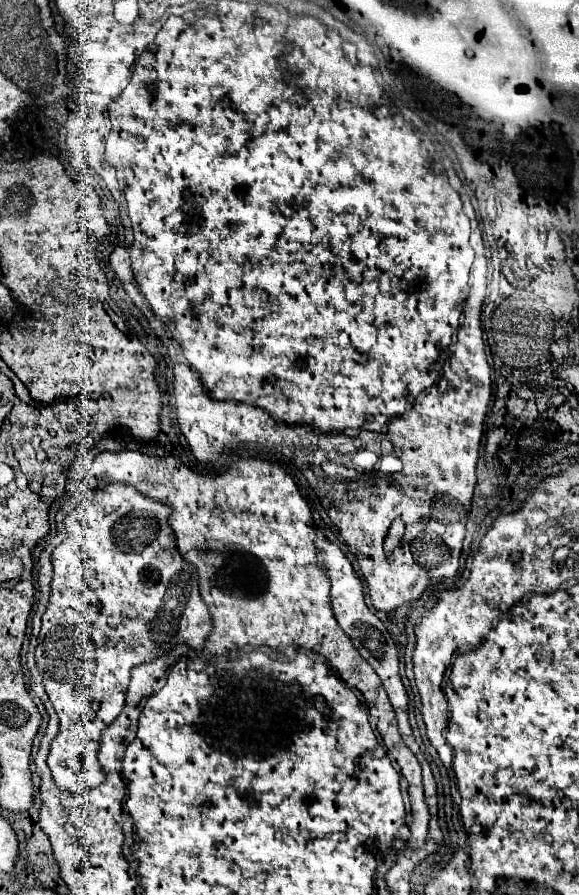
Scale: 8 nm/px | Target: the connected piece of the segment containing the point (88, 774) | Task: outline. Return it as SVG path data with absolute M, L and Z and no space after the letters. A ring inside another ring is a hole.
M109 482L77 504L63 520L67 538L51 554L51 598L43 614L35 652L45 692L59 714L59 734L51 742L47 766L63 792L83 794L105 780L107 774L97 760L101 732L125 706L131 670L171 652L177 644L187 644L201 652L213 630L209 608L199 594L199 574L193 564L181 558L175 534L167 522L169 516L169 504L147 498L131 484Z

